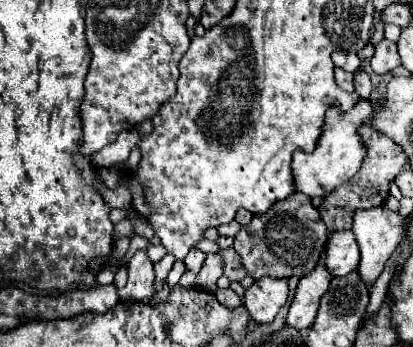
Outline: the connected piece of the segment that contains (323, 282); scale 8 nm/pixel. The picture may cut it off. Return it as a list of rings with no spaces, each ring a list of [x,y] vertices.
[[[320,258],[316,268],[300,278],[294,300],[290,304],[286,324],[294,326],[294,328],[312,326],[318,306],[320,306],[320,298],[324,296],[324,292],[328,292],[330,280],[332,280],[332,274],[326,270],[324,258]]]

